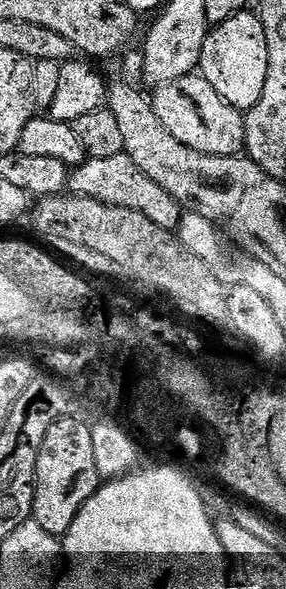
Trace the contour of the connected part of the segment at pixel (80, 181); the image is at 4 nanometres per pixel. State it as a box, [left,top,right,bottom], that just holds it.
[68,153,179,229]

